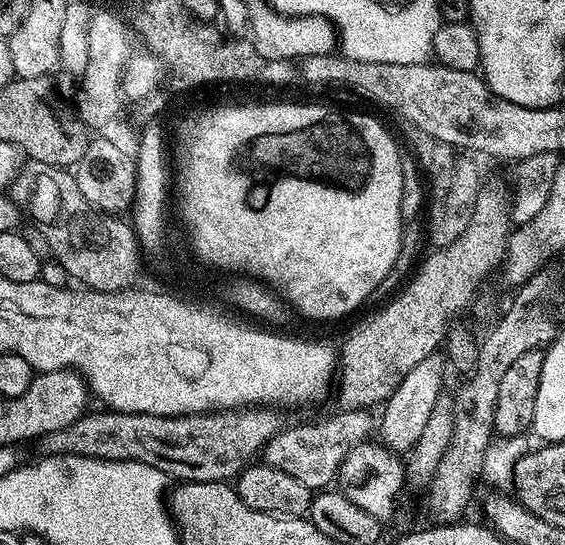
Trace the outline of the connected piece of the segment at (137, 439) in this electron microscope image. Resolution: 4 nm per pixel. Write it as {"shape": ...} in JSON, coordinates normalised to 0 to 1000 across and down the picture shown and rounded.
{"shape":[[[430,749],[389,752],[370,760],[329,760],[327,763],[264,763],[262,760],[216,760],[212,752],[177,750],[177,760],[149,758],[122,785],[108,785],[92,796],[74,796],[60,806],[64,835],[136,833],[179,844],[235,844],[264,851],[317,884],[402,884],[435,862],[460,839],[465,817],[497,787],[485,750]]]}

